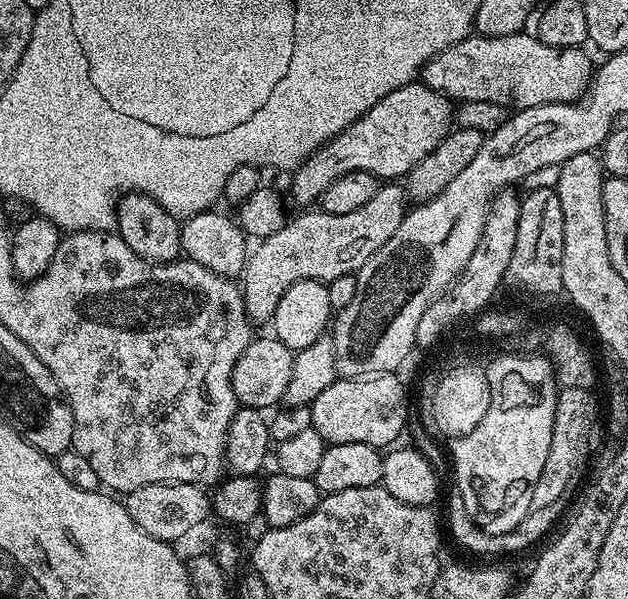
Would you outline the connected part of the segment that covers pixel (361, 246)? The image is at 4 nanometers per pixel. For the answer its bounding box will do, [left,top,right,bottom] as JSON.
[241,184,409,324]

